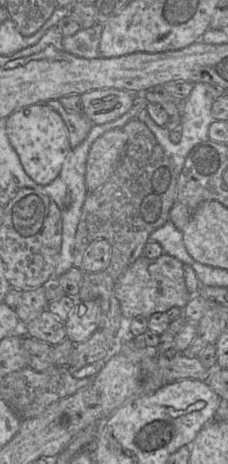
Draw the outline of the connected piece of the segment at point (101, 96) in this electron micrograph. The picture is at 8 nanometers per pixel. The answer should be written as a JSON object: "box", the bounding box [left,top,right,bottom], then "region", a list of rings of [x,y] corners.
{"box":[81,89,135,125],"region":[[[100,89],[81,96],[83,113],[94,125],[113,121],[125,114],[135,102],[134,94],[117,89]]]}

